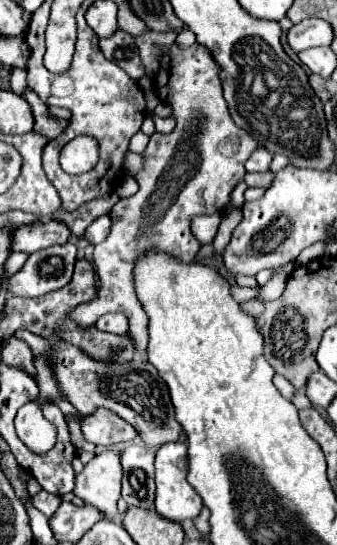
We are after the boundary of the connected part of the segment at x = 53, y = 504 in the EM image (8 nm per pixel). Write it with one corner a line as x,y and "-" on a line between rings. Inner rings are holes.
43,489
37,495
33,495
31,501
33,501
33,507
39,509
45,517
51,517
55,513
55,509
61,505
61,497
51,495
51,493
43,491

